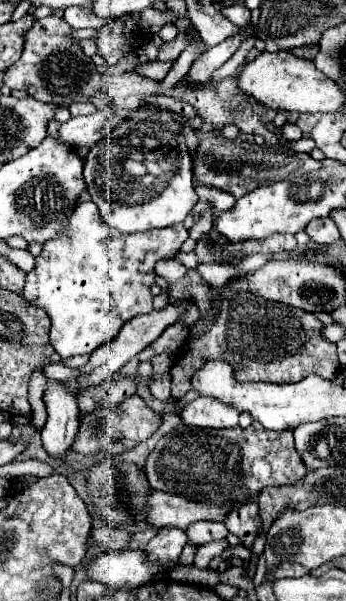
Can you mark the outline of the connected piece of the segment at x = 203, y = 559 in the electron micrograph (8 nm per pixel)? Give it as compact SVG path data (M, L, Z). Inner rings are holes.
M216 541L216 543L210 543L210 545L202 545L202 547L196 547L196 555L194 555L194 567L200 567L200 569L206 569L210 559L224 553L224 549L228 547L226 541Z

